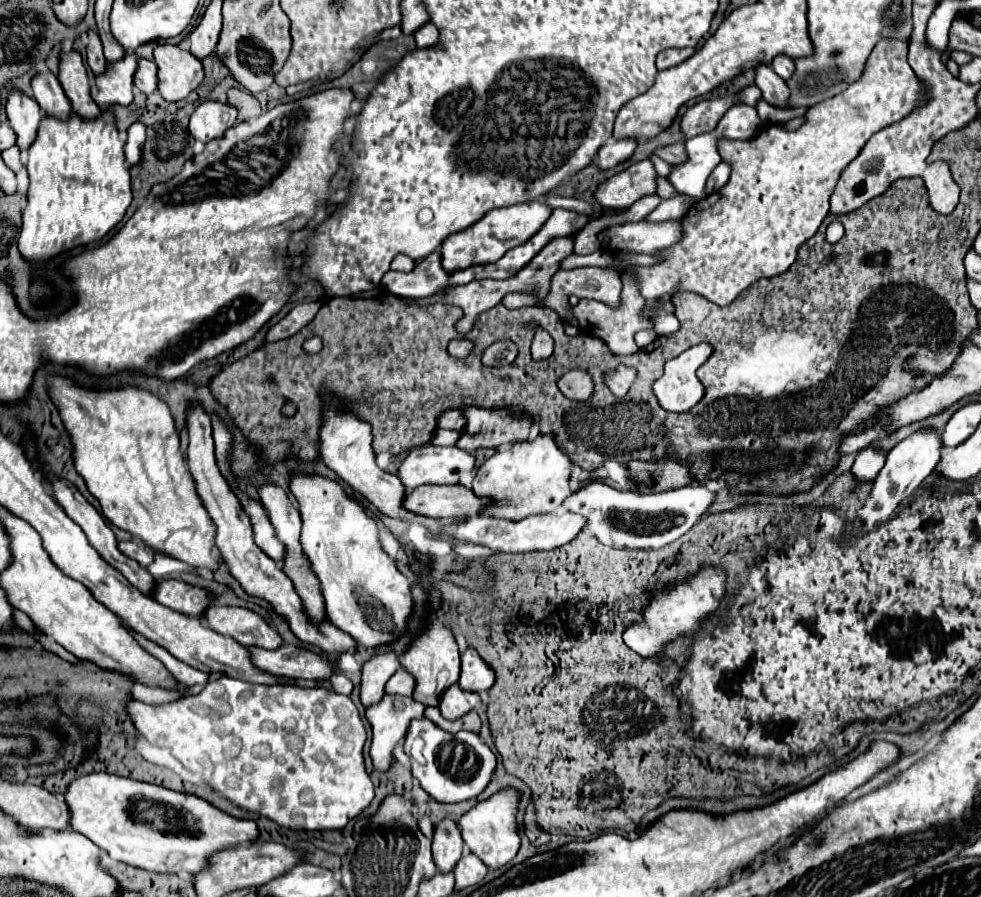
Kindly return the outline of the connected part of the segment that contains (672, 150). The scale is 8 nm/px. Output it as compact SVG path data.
M675 143L675 145L669 145L669 147L663 147L657 151L657 157L661 157L663 161L671 163L671 165L681 165L687 161L687 151L685 151L685 145L683 143Z

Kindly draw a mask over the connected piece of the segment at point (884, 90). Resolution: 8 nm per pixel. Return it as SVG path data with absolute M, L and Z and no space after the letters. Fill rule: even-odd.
M881 39L873 49L861 79L851 83L843 93L811 107L807 111L807 123L797 131L785 131L781 125L769 125L763 127L761 133L753 139L721 141L719 153L733 169L727 185L707 195L701 203L695 203L687 211L683 217L683 241L657 253L657 257L661 257L659 265L629 267L625 271L637 273L641 281L641 295L649 301L663 295L673 297L679 289L695 291L715 305L729 305L757 279L775 277L791 267L797 257L797 249L817 233L821 221L829 213L829 197L849 161L859 155L873 133L885 129L885 125L901 121L927 101L927 87L919 81L919 77L915 77L915 71L907 63L907 41Z

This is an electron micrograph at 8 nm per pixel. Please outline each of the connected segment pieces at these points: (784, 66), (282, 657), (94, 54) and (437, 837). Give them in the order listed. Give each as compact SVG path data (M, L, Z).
M785 55L775 57L775 59L773 59L773 63L771 63L771 67L773 67L773 71L775 71L775 73L779 73L779 77L783 77L785 81L789 81L789 79L793 77L793 73L795 73L793 59L791 59L791 57L785 57Z
M283 645L275 651L251 647L249 651L251 651L251 657L253 657L253 663L259 669L265 669L273 675L321 681L321 679L329 679L331 675L337 673L335 661L331 661L331 659L319 655L319 653L301 649L301 647Z
M89 31L89 45L87 45L87 63L93 75L97 77L105 69L105 57L103 57L103 45L97 35L97 31Z
M443 819L435 827L433 835L433 861L437 865L439 873L451 873L461 857L461 847L463 847L463 837L451 819Z

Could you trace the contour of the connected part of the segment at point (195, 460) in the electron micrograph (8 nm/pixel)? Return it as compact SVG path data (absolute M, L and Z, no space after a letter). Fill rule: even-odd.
M193 405L189 407L187 413L187 435L189 435L189 447L187 447L187 459L189 459L189 471L197 483L197 493L203 499L203 505L207 509L207 513L211 515L213 523L217 525L217 549L221 551L221 557L225 559L225 563L229 565L231 575L241 583L241 587L245 589L245 593L249 593L251 597L259 597L265 599L271 609L281 615L287 623L289 629L293 631L293 635L309 645L319 647L325 653L347 653L355 649L355 641L351 639L351 635L343 633L341 629L337 629L335 625L331 625L327 619L317 623L311 623L311 619L307 617L305 609L303 609L303 601L297 597L295 585L293 581L283 573L281 567L277 567L275 561L271 561L253 541L253 531L251 531L251 521L245 515L245 511L239 505L239 499L233 495L233 491L229 489L227 481L223 479L217 463L215 463L215 455L213 455L213 437L211 437L211 419L205 413L203 407Z

